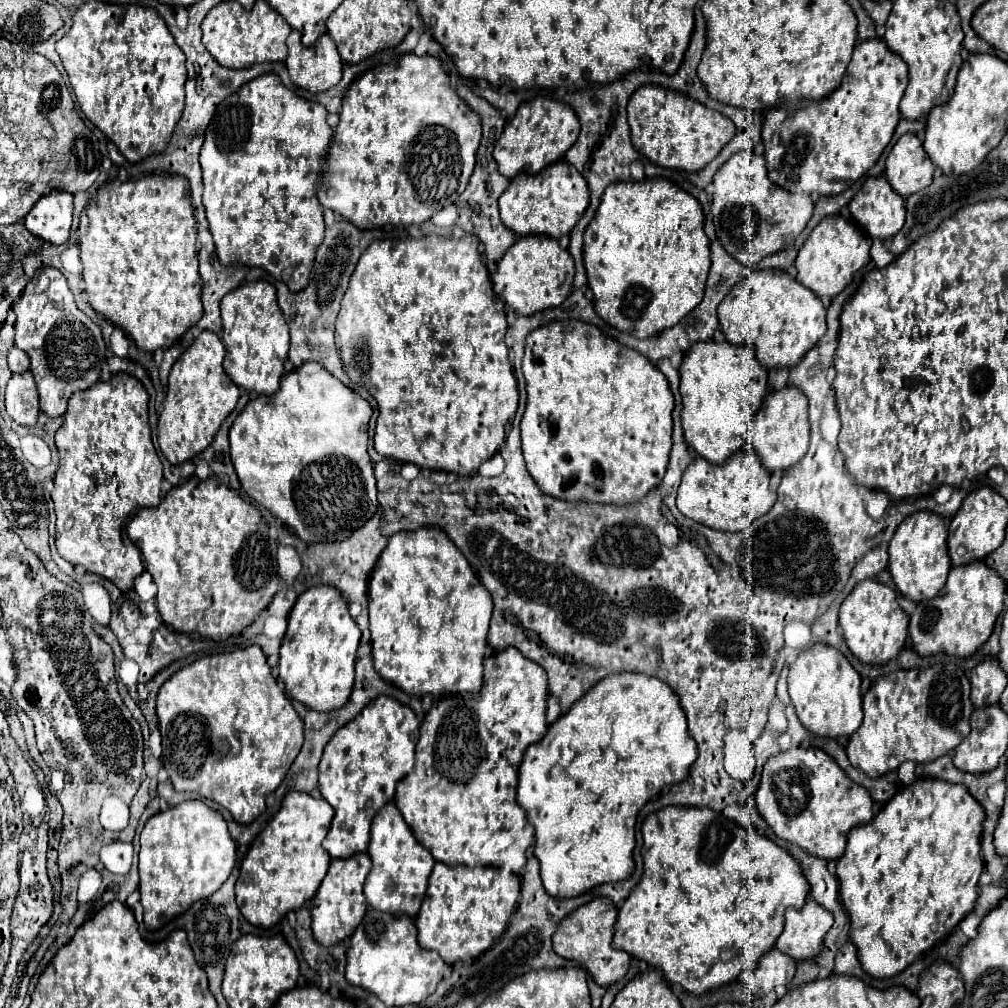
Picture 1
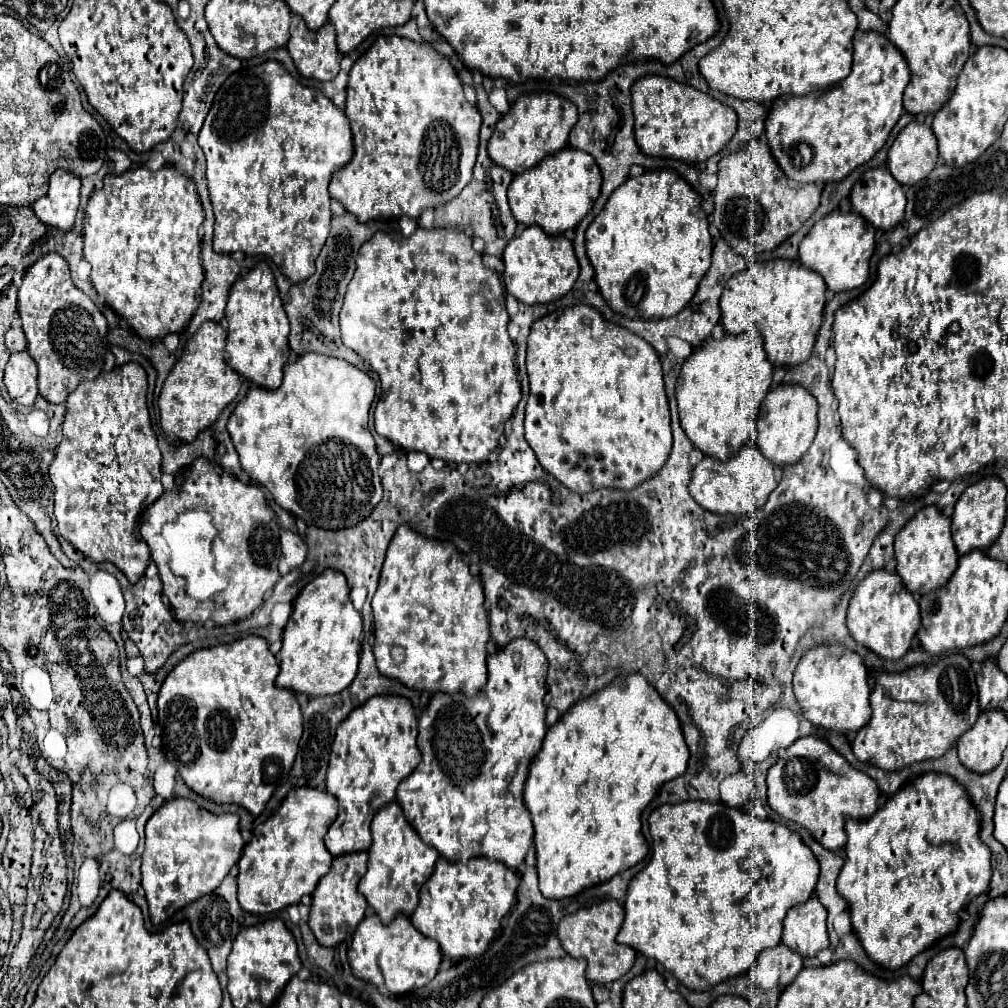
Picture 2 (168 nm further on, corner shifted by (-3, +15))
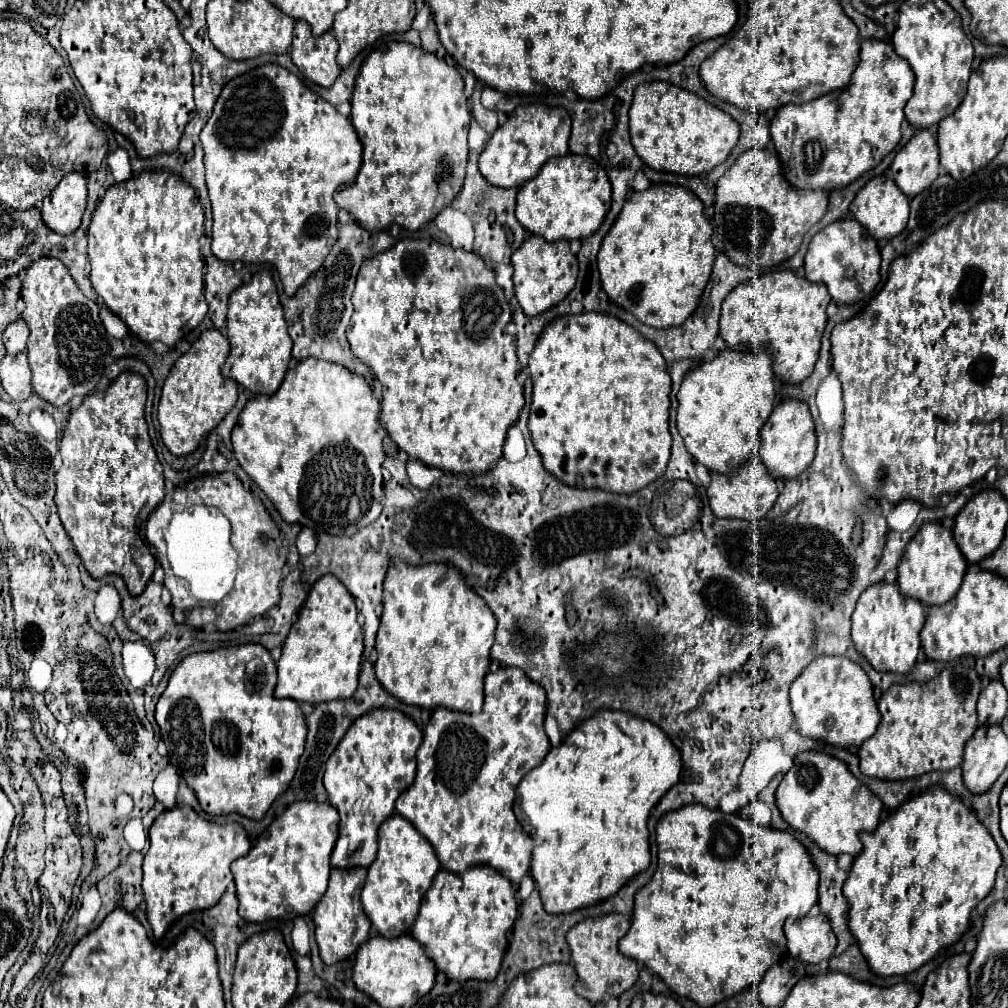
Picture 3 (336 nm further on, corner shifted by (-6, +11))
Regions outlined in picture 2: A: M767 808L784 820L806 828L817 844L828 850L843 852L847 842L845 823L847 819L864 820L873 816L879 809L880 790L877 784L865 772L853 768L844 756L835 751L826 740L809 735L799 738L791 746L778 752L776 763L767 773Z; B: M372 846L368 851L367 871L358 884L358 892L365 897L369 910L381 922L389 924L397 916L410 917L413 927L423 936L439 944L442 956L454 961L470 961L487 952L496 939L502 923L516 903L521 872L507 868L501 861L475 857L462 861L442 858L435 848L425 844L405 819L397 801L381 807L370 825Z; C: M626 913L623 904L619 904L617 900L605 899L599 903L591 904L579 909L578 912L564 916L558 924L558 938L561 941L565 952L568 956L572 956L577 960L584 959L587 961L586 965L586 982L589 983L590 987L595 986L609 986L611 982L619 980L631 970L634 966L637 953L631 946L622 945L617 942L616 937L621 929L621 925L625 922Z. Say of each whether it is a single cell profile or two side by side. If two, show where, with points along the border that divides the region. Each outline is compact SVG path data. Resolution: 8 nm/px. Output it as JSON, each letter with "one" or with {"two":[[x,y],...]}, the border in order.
{"A":"one","B":{"two":[[440,857],[434,864],[430,876],[420,888],[418,901],[410,917]]},"C":"one"}

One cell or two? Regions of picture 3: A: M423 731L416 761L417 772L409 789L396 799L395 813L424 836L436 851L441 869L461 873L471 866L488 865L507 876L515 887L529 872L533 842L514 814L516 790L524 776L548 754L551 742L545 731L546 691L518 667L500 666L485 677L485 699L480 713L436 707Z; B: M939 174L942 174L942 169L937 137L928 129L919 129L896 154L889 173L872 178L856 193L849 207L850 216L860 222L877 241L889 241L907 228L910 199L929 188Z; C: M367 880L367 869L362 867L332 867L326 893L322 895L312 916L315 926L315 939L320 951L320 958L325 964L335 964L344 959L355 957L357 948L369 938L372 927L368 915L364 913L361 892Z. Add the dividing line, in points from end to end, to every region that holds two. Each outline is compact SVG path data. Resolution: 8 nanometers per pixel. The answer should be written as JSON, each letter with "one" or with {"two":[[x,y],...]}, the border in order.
{"A":"one","B":{"two":[[889,173],[895,184],[909,199]]},"C":"one"}

